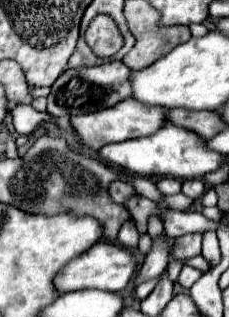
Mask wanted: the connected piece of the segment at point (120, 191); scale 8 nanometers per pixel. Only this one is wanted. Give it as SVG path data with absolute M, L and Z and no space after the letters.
M113 181L113 183L109 185L109 195L111 195L111 199L113 199L115 203L123 203L123 201L125 201L125 199L129 199L133 193L135 193L135 191L131 189L131 185L129 185L129 183Z

